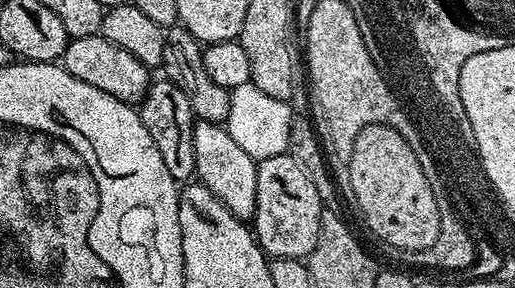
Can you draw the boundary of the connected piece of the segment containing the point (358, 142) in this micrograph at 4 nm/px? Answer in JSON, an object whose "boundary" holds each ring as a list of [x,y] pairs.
{"boundary":[[[384,123],[362,129],[354,141],[346,176],[352,186],[352,195],[364,214],[365,225],[382,242],[411,253],[430,249],[430,245],[438,241],[440,214],[434,189],[430,189],[430,181],[426,181],[426,173],[422,173],[422,165],[418,165],[418,158],[401,131]]]}

